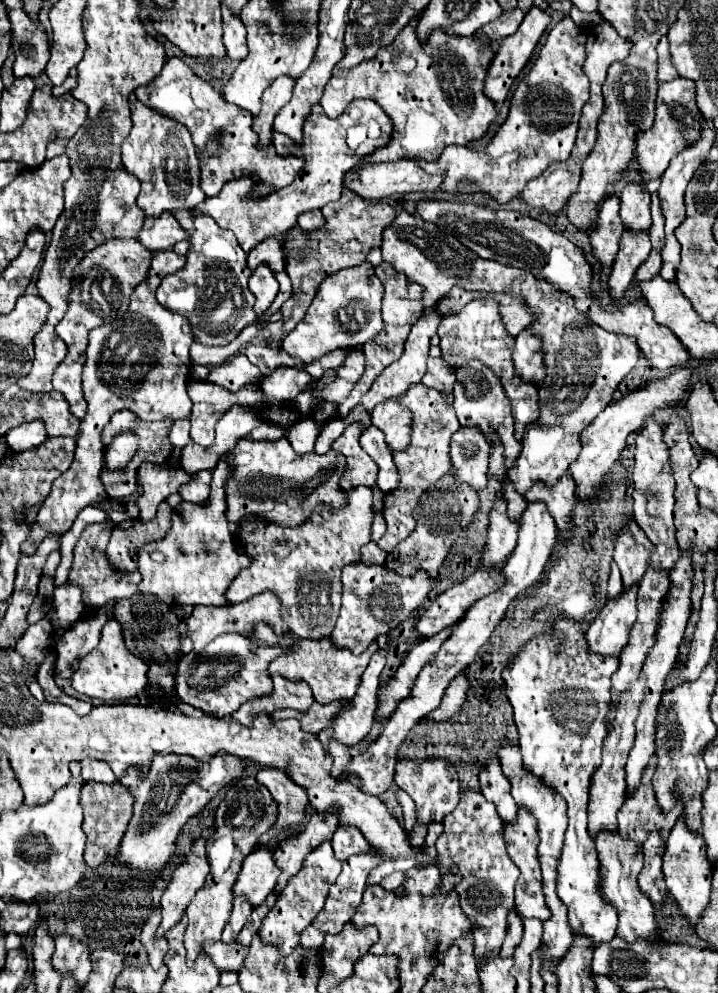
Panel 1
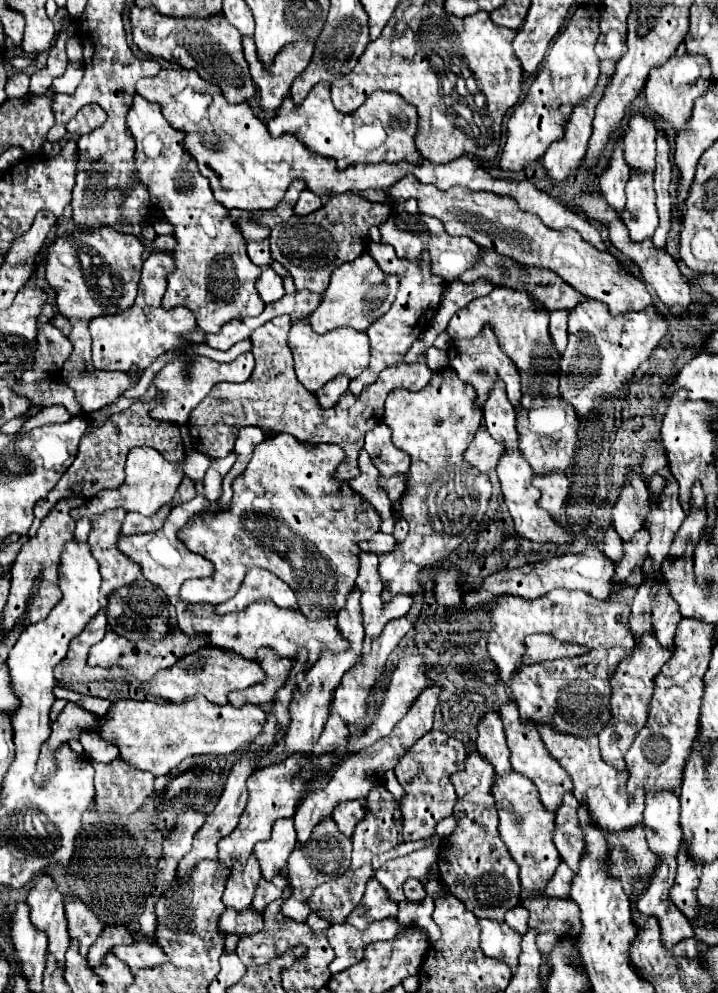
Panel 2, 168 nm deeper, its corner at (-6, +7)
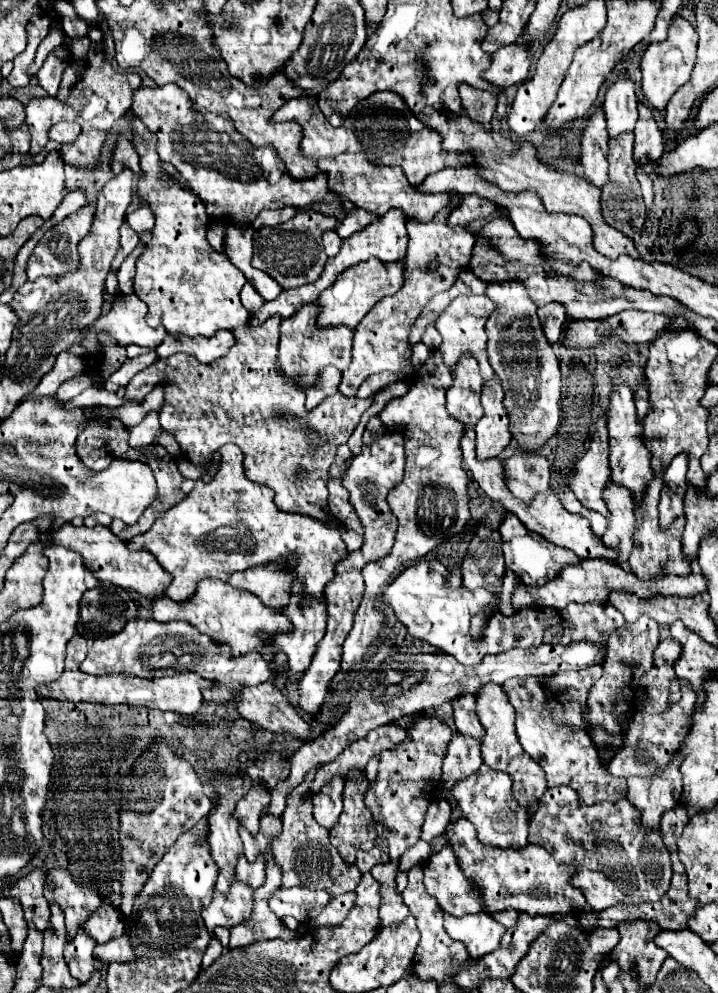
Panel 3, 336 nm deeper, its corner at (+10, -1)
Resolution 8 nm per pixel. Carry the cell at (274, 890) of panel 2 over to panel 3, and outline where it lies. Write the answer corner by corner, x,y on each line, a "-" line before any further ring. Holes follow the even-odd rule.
240,857
240,865
236,867
236,877
250,885
252,889
258,889
264,885
264,879
266,879
266,871
264,871
264,857
258,857
254,863
248,863
246,857

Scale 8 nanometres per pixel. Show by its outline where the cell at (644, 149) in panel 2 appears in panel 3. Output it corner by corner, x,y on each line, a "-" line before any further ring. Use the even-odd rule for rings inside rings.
618,75
614,85
606,93
602,109
606,113
610,139
616,139
622,133
632,133
638,119
638,99
634,93
634,81
624,75

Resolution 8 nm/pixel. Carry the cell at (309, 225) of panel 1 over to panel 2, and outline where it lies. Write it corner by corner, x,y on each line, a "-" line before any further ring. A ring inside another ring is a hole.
302,191
300,199
298,199
296,207
294,207
294,213
296,215
308,215
308,213
320,209
322,205
324,205
324,201
318,195
314,195
312,191

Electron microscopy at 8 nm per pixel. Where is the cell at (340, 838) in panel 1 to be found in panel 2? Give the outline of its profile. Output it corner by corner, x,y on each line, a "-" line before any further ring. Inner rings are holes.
344,801
340,805
336,805
336,809
332,811
332,819
336,821
336,825
340,827
340,831
346,837
352,837
356,823
364,817
366,809
362,801

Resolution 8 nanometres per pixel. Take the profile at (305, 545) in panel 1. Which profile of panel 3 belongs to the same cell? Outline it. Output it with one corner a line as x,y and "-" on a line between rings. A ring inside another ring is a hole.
224,445
218,453
222,459
214,477
208,483
198,479
180,505
168,509
146,533
136,535
128,545
132,549
148,549
172,573
172,585
166,595
174,601
188,601
204,577
228,581
234,571
264,563
288,565
292,585
300,583
304,587
302,597
322,599
336,565
348,555
342,541
342,525
280,511
274,503
274,491
246,477
244,455
236,445

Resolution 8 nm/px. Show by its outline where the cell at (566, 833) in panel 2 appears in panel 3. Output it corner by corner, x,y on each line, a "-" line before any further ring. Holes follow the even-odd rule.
552,787
544,793
530,819
528,841
552,853
558,863
574,863
576,871
568,881
582,889
586,903
594,911
604,911
618,903
658,901
670,887
672,867
668,849
664,849
660,833
640,829
640,813
628,805
628,799
620,801
620,805
584,805
574,789

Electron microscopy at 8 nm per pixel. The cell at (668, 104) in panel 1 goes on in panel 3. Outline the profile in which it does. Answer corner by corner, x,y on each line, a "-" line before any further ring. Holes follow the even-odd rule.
674,17
668,29
668,39
662,43
652,43
642,55
640,59
642,95
654,109
664,111
672,95
690,81
694,65
696,65
696,41
698,41
698,35
688,25
688,21
682,21
682,17

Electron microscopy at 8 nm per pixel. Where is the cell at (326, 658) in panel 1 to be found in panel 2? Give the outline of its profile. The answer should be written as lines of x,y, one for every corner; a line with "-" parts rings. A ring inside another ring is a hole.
178,601
176,617
178,617
178,627
186,635
194,637
196,633
206,633
212,645
228,649
248,659
252,659
260,647
272,647
276,653
288,659
292,659
300,649
306,649
310,657
310,665
314,665
324,649
334,653
348,649
348,641
336,629
336,619
328,617
320,621
310,621
298,609
280,609
278,605
272,605
272,601
254,601
240,613
226,613
226,615
216,615
214,605
208,603
192,605

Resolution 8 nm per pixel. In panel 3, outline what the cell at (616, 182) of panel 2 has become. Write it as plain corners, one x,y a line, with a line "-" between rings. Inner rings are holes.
598,109
582,133
582,157
580,163
584,167
584,177
588,183
596,187
608,185
608,133
606,133
606,121
604,111

